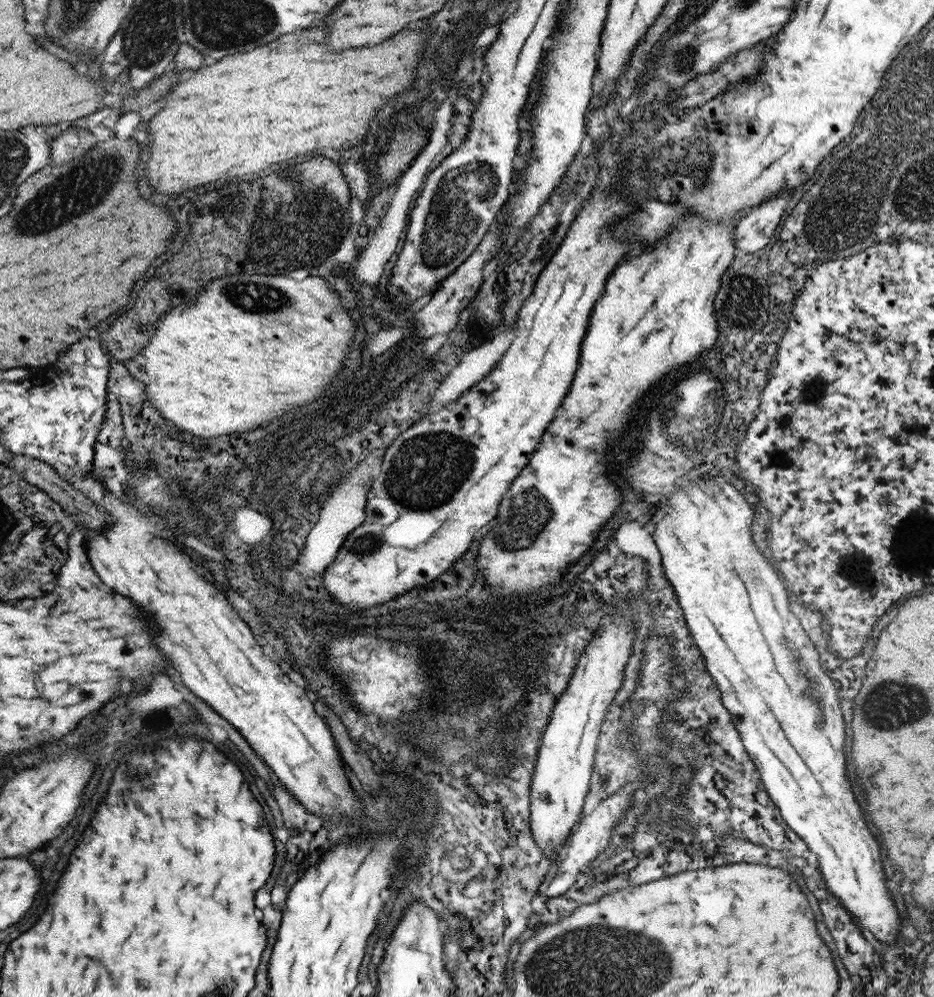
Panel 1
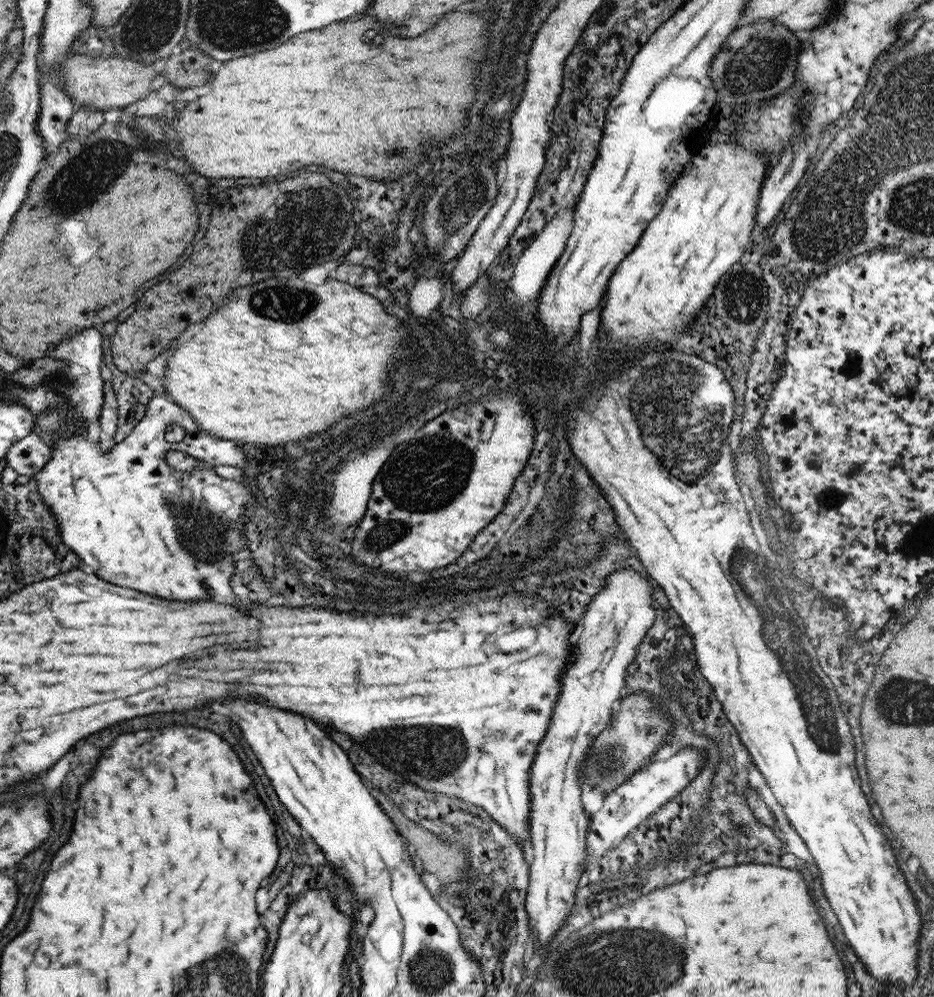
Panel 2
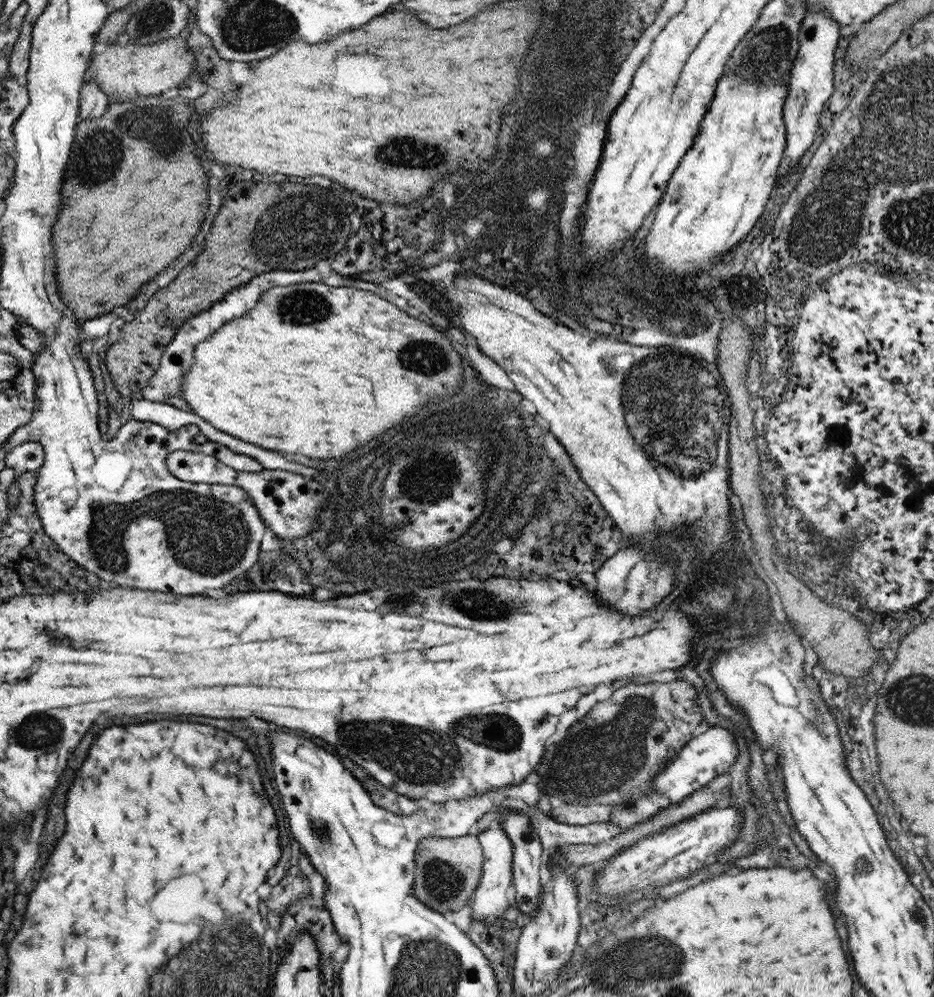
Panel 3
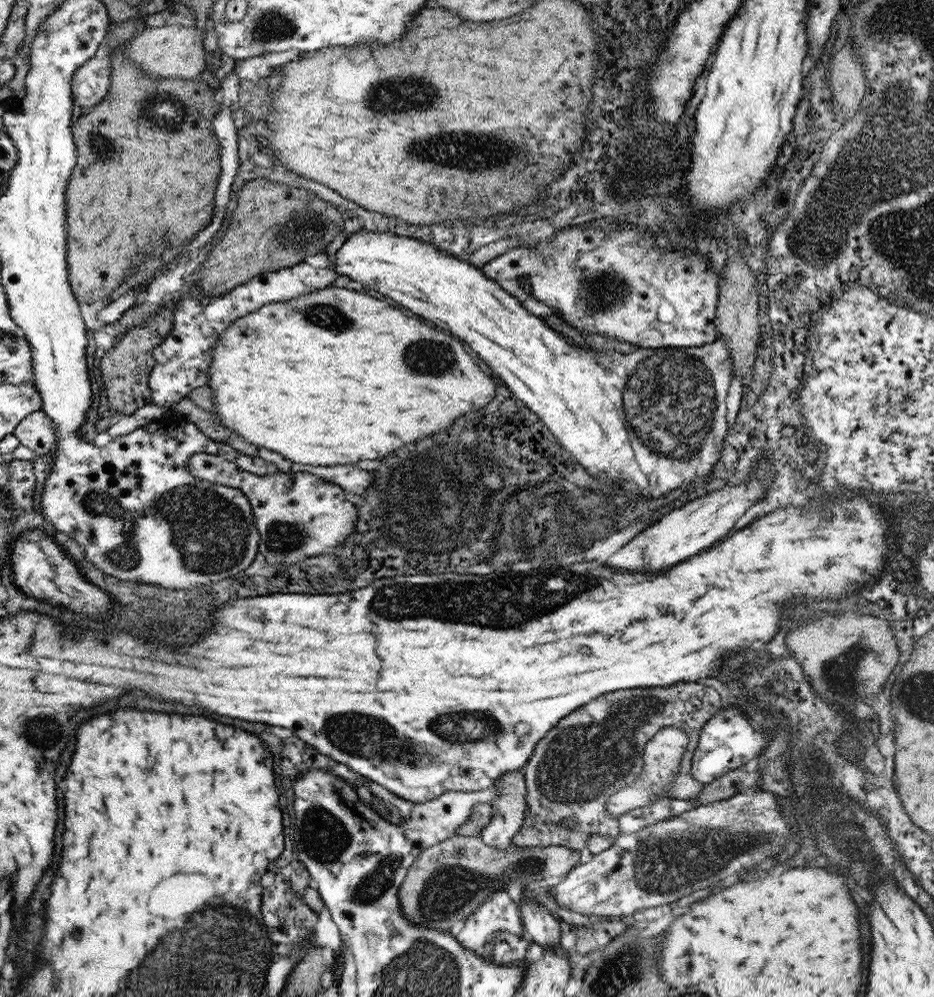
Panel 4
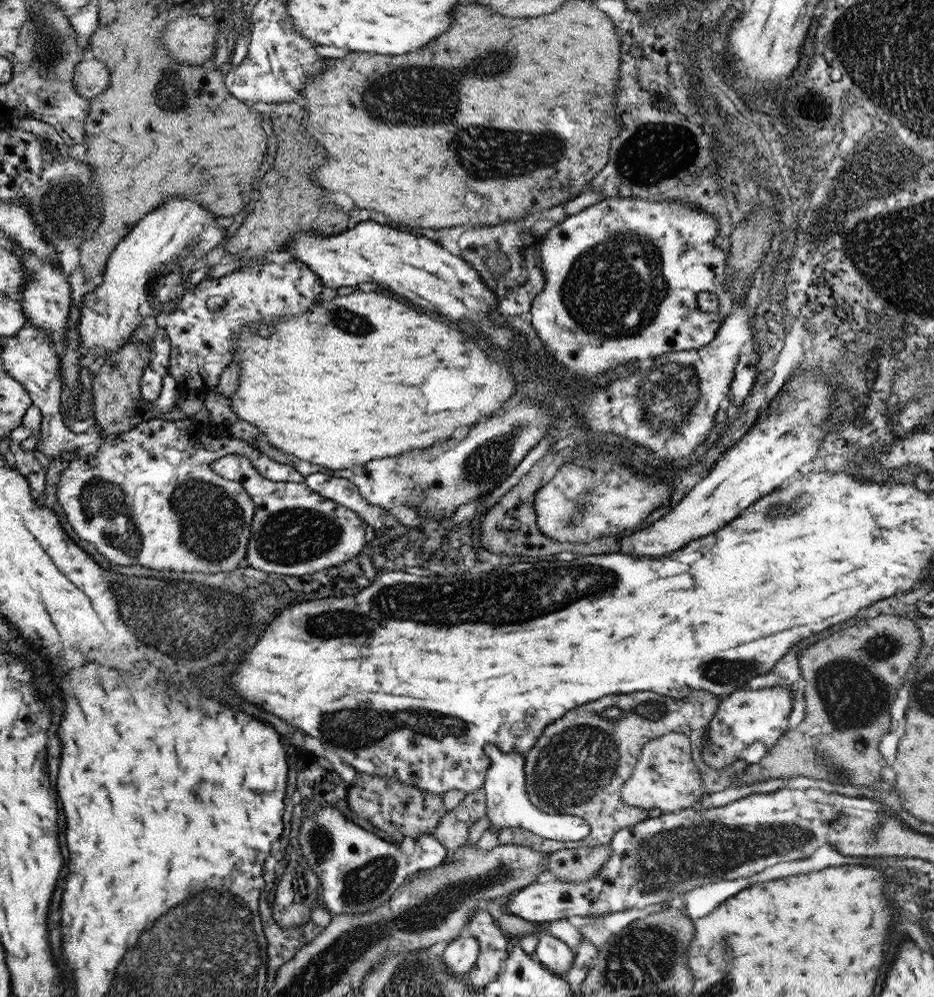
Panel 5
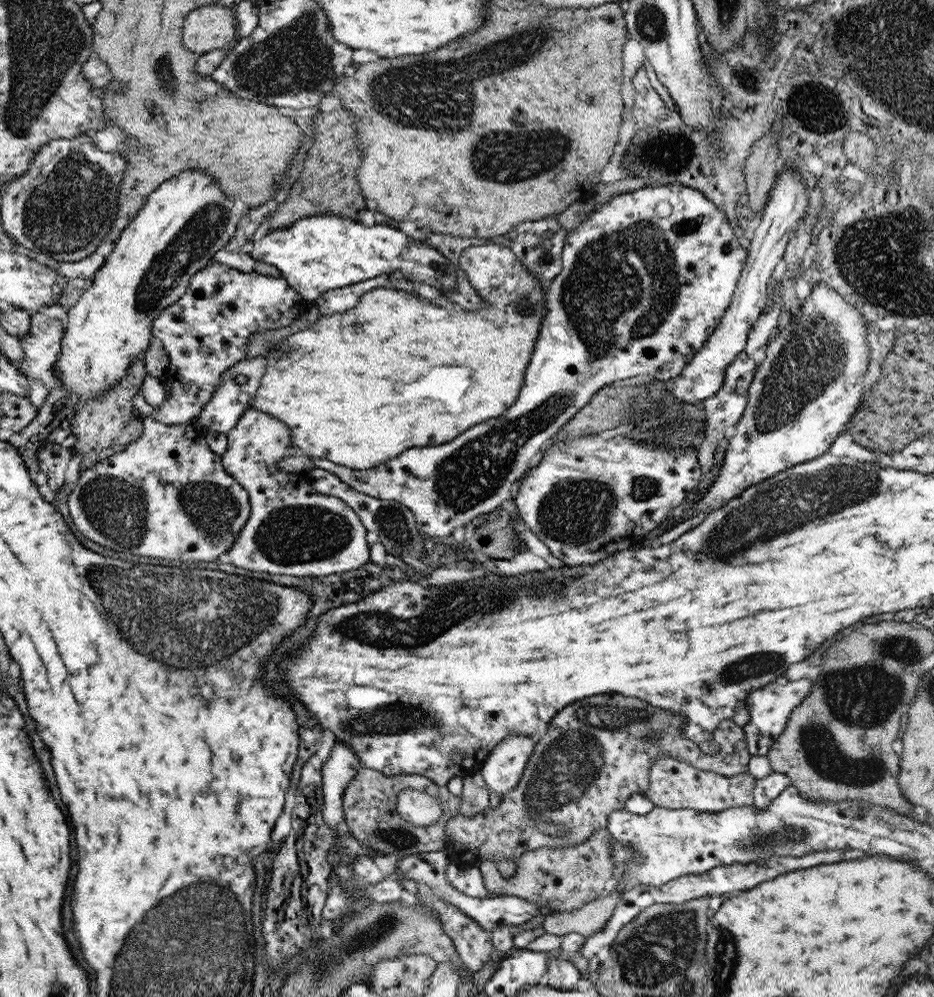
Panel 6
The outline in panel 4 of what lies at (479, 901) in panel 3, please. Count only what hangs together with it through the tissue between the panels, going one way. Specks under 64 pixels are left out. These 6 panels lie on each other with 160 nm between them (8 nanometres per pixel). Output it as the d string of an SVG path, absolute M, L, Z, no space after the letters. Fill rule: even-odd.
M517 771L500 776L500 780L494 785L499 788L502 796L490 805L494 809L494 815L482 829L481 837L496 850L505 853L507 846L513 842L512 837L524 822L527 785L526 780ZM499 890L491 898L487 898L464 920L464 927L455 938L464 948L480 952L489 937L501 930L514 936L523 934L518 905L510 899L507 890Z

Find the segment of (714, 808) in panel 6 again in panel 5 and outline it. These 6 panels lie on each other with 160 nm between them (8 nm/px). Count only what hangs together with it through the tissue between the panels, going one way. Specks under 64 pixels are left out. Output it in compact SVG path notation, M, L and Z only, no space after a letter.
M670 732L644 746L634 774L621 789L620 800L628 806L648 810L659 808L664 813L694 807L702 797L710 794L705 789L701 773L689 760L689 741L682 733Z

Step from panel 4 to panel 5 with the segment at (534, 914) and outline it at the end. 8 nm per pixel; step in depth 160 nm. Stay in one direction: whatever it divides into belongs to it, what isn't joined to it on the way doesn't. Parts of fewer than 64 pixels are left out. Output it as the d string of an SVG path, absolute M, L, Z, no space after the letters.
M538 932L539 943L536 947L536 956L538 960L550 970L552 973L559 976L570 970L574 960L574 952L563 941L548 933Z

